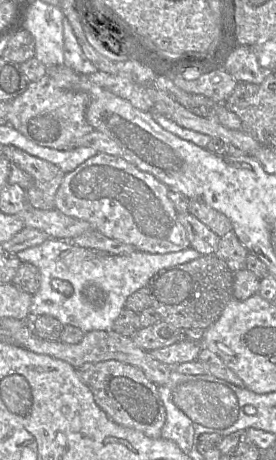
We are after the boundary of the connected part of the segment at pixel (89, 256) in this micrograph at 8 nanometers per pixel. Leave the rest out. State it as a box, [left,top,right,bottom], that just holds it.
[16,238,201,333]

